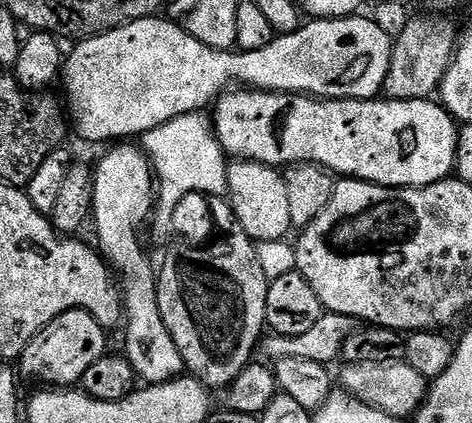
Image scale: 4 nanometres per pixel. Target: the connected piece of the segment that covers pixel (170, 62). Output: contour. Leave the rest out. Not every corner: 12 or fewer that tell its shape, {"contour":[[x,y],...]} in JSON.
{"contour":[[167,17],[66,52],[70,126],[142,137],[232,85],[374,99],[392,36],[316,19],[214,51]]}

